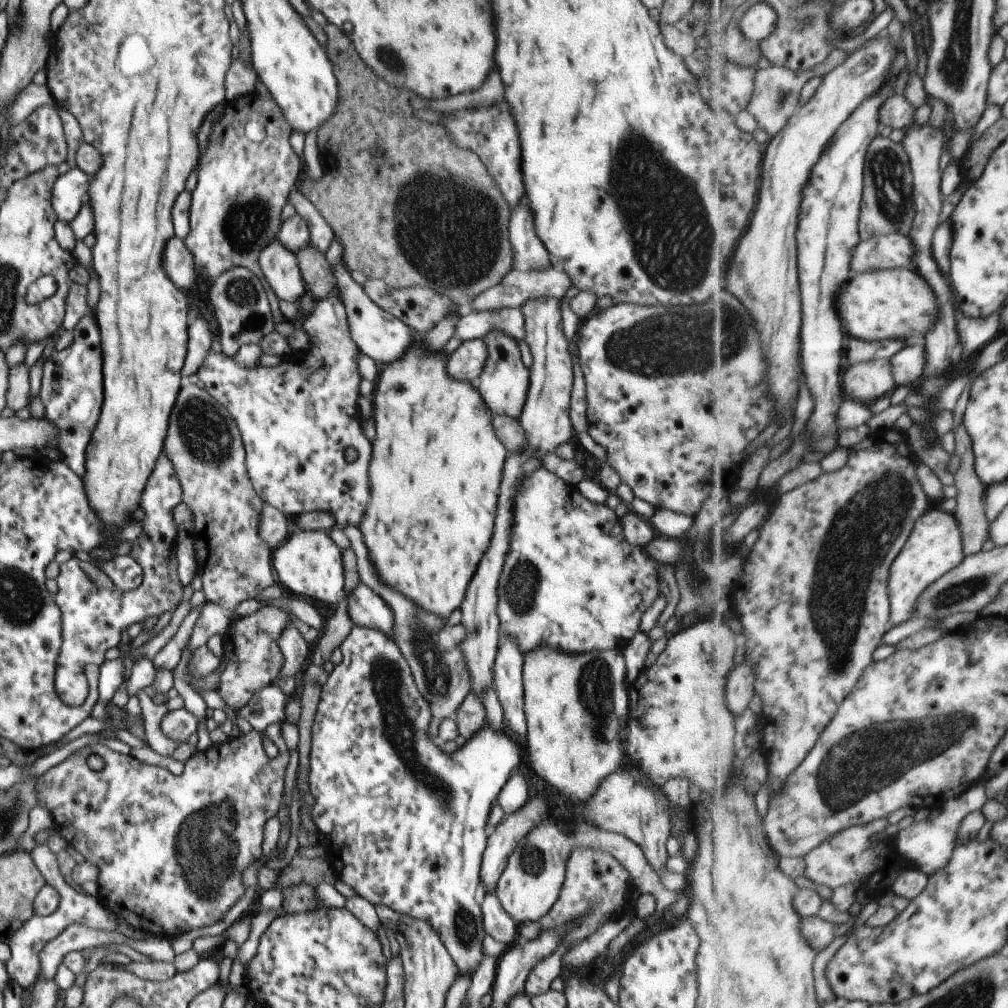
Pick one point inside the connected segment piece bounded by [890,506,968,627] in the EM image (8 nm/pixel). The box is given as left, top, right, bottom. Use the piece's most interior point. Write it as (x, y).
(936, 548)

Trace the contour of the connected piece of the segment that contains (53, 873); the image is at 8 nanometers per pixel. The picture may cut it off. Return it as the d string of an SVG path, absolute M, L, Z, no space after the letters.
M36 845L29 854L38 870L40 870L42 877L46 880L47 885L52 886L58 892L60 899L59 906L52 915L46 915L45 917L36 915L30 918L12 936L10 942L7 943L11 951L10 960L5 963L8 975L10 979L14 983L18 983L23 990L26 990L26 988L38 980L38 956L43 946L50 940L56 938L56 936L59 936L72 924L82 924L88 929L99 929L105 932L115 931L132 940L142 940L144 938L146 935L144 932L136 931L134 927L128 927L122 919L116 919L116 916L111 915L111 913L98 902L97 898L88 896L88 894L85 893L82 895L80 892L76 892L75 888L71 888L59 872L56 855L52 853L48 845Z

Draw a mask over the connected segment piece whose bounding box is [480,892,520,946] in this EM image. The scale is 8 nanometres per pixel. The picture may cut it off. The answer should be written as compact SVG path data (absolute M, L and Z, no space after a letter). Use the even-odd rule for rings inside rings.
M495 892L481 895L480 904L487 936L508 946L519 940L519 926L504 911Z

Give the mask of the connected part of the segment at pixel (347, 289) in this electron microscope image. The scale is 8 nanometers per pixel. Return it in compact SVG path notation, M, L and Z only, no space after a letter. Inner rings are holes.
M342 261L333 266L333 272L338 280L340 298L347 313L351 338L362 354L380 364L392 364L405 356L405 352L413 346L415 331L374 304L362 286L351 278L349 269Z

